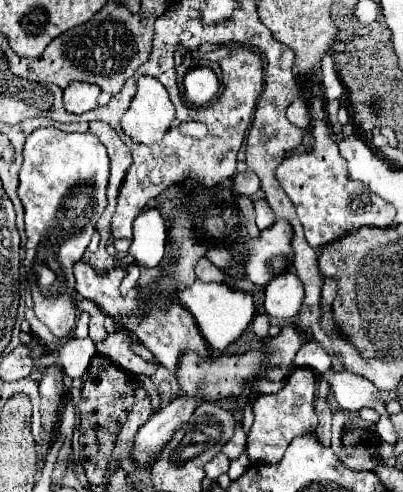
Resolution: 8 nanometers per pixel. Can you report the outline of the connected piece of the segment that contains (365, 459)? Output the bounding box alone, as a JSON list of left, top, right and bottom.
[340,426,380,470]

